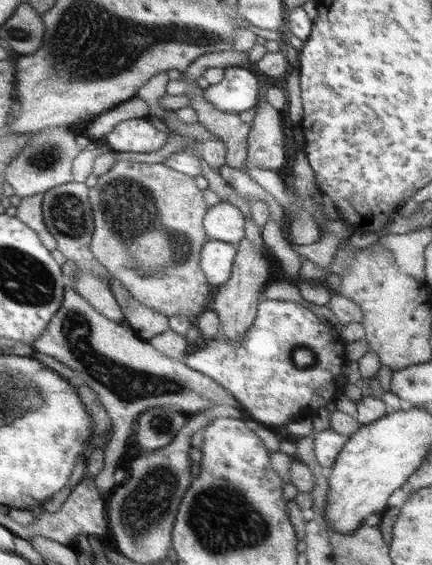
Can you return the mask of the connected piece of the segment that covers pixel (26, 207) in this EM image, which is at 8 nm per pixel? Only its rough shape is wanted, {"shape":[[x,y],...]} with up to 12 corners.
{"shape":[[45,193],[24,197],[16,218],[30,226],[50,250],[58,242],[45,222]]}

